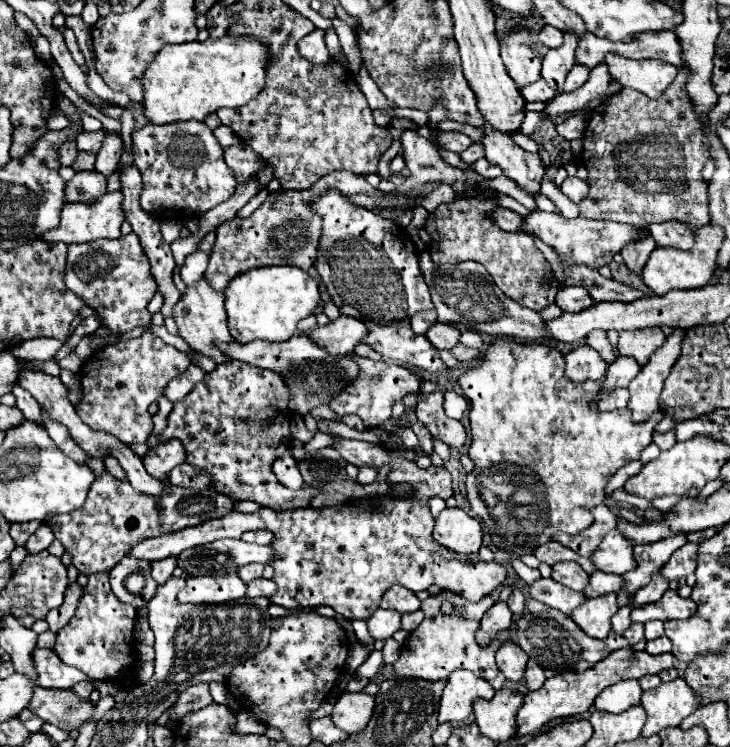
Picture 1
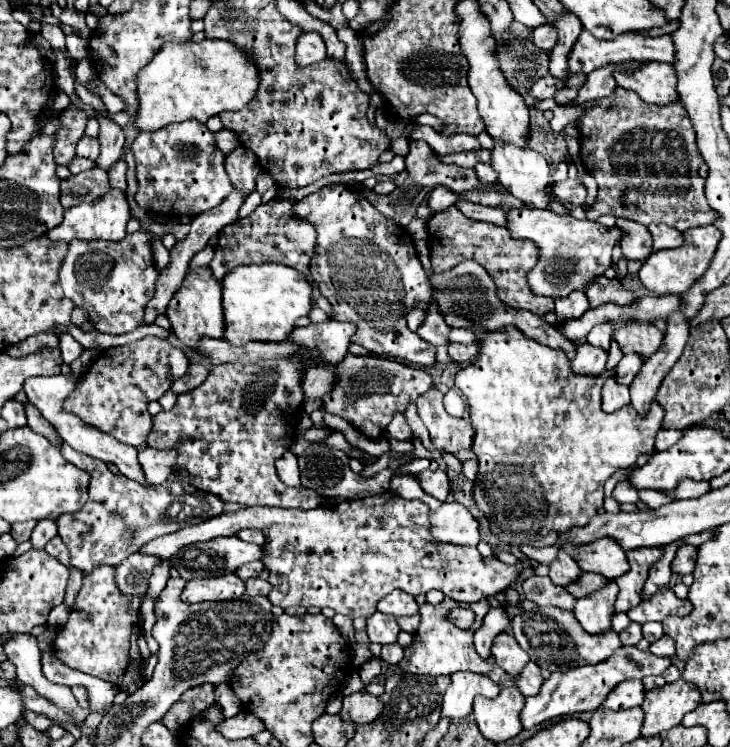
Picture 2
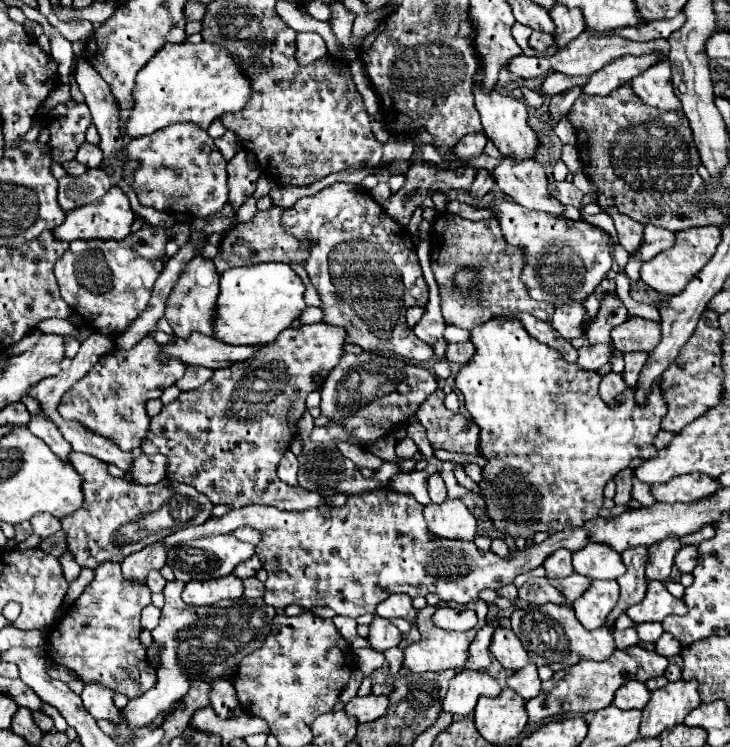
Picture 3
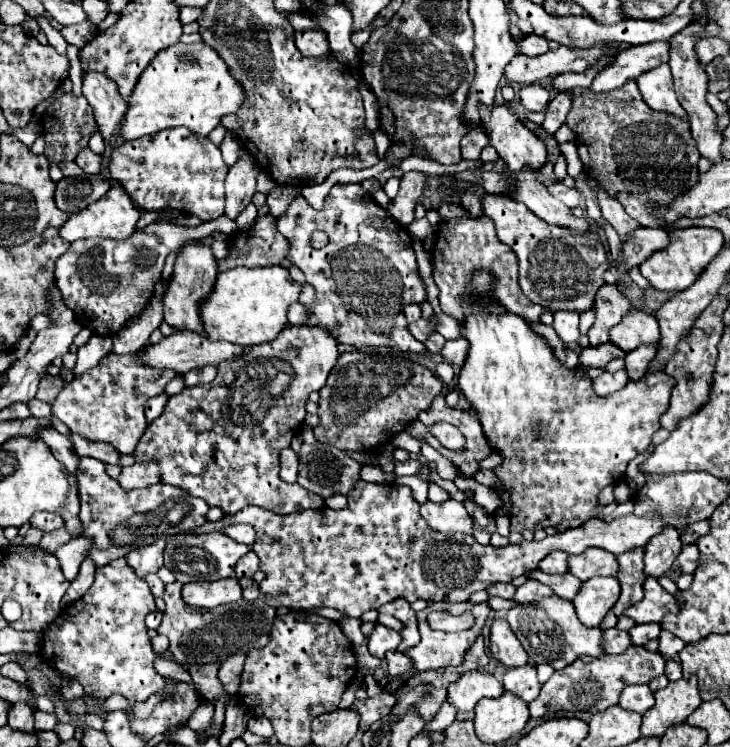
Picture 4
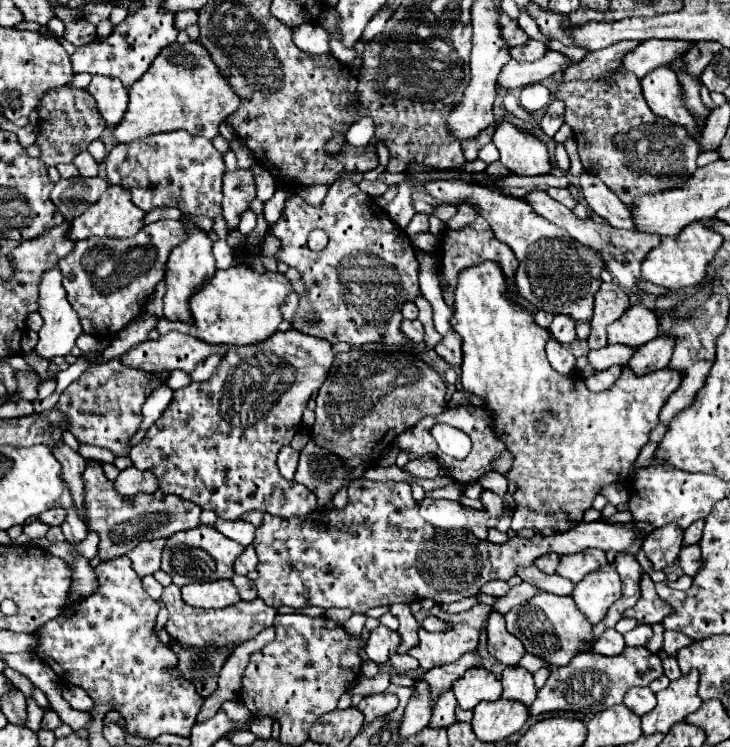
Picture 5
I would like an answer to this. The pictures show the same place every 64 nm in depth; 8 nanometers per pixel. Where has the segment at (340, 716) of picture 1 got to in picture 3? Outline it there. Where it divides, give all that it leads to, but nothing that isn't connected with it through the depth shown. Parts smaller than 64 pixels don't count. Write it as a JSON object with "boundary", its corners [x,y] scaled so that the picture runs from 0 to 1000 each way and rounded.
{"boundary":[[[507,929],[507,932],[499,932],[499,934],[493,934],[493,932],[482,934],[474,942],[471,950],[477,953],[477,959],[490,961],[490,968],[501,969],[512,967],[521,959],[526,959],[529,950],[532,950],[532,942],[534,942],[532,932],[512,932],[512,929]]]}

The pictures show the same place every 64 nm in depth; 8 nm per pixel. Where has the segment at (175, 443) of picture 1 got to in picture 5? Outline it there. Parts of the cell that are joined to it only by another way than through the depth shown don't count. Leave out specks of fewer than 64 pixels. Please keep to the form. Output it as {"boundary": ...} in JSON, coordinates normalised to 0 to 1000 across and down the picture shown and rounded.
{"boundary":[[[181,624],[181,627],[173,627],[164,632],[164,637],[156,643],[156,653],[164,664],[181,667],[189,659],[200,659],[200,661],[214,659],[216,648],[214,648],[214,640],[208,637],[208,632],[192,632],[189,627]]]}

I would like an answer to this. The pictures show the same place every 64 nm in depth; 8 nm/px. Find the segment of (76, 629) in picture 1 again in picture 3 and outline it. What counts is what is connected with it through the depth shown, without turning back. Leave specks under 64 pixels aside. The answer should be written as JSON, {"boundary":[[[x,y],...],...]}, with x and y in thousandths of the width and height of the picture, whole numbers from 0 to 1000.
{"boundary":[[[162,752],[137,755],[132,760],[129,779],[112,793],[112,798],[93,811],[90,822],[82,833],[77,833],[66,849],[66,884],[71,884],[79,892],[88,892],[107,902],[115,913],[134,913],[142,921],[151,921],[156,926],[167,926],[175,934],[189,934],[197,926],[203,926],[214,916],[214,897],[205,892],[200,878],[200,865],[192,859],[192,822],[195,817],[208,809],[205,803],[208,793],[200,782],[178,779],[167,771],[167,760]]]}

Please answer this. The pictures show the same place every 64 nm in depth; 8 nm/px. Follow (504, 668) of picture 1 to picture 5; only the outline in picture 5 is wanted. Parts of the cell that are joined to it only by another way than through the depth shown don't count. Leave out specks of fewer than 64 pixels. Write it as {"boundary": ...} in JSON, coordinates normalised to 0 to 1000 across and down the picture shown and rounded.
{"boundary":[[[671,819],[666,846],[668,846],[668,873],[682,886],[693,892],[707,892],[721,870],[712,862],[712,857],[693,843],[690,825],[682,819]]]}

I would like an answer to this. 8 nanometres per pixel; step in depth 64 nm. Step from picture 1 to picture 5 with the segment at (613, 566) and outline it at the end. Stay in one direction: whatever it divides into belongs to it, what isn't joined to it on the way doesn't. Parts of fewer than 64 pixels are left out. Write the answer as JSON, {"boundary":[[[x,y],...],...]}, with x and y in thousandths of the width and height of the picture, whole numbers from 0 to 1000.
{"boundary":[[[805,734],[805,739],[792,739],[792,742],[775,742],[767,744],[767,755],[762,760],[762,768],[770,774],[778,774],[781,779],[795,779],[805,766],[814,766],[822,758],[830,758],[830,742]]]}

